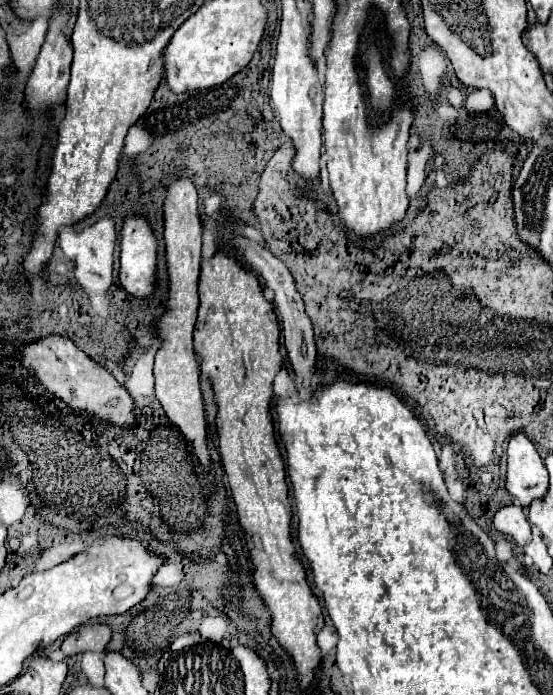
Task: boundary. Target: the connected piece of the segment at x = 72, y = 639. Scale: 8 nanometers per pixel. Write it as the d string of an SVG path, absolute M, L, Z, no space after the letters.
M81 626L77 628L75 632L71 632L61 648L65 652L65 656L77 656L81 652L103 652L107 642L111 638L111 628L109 626L99 626L99 628L93 628L93 626Z

